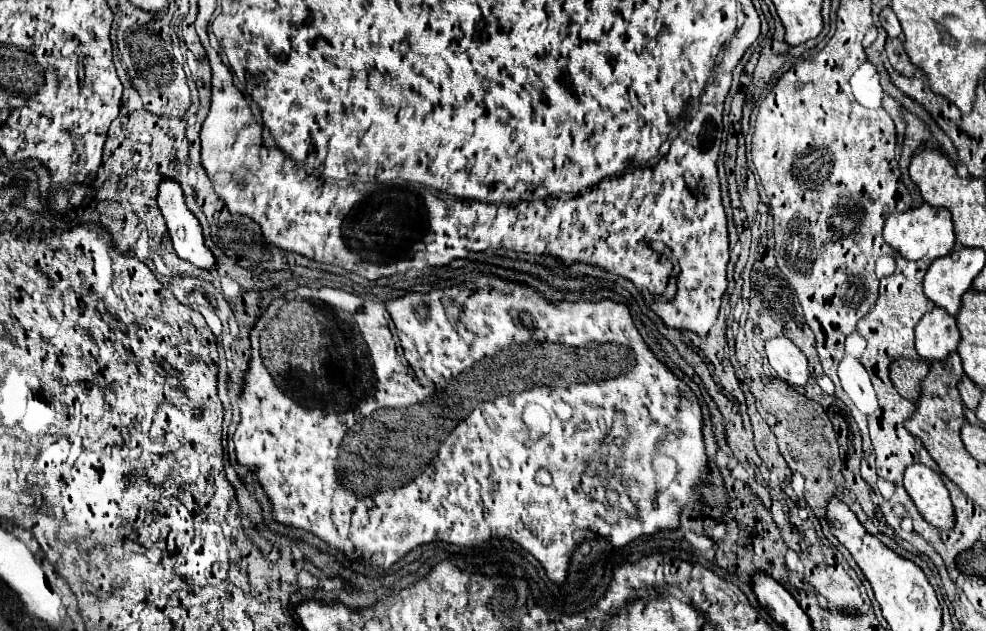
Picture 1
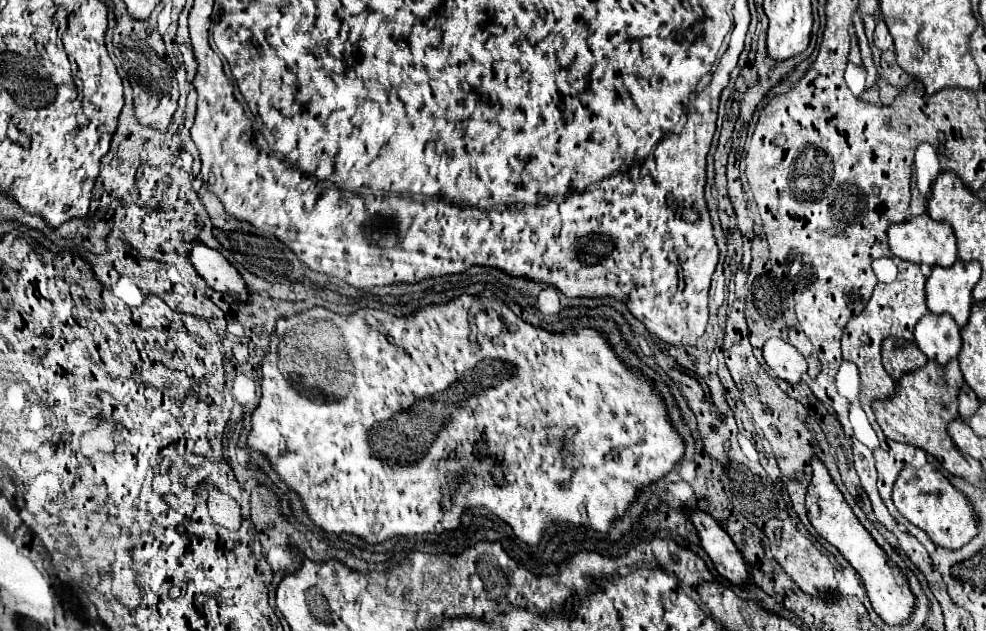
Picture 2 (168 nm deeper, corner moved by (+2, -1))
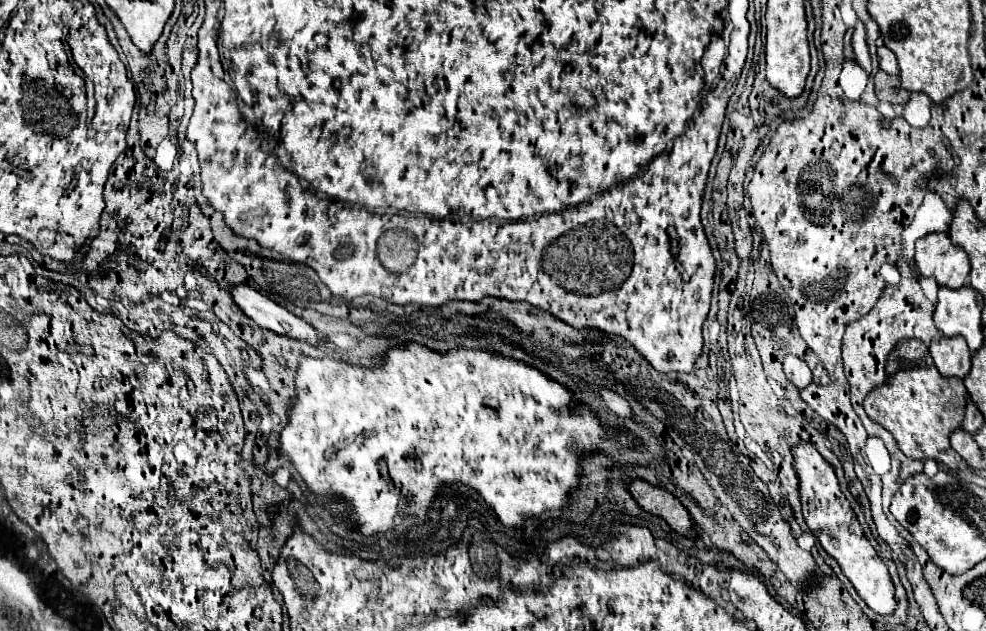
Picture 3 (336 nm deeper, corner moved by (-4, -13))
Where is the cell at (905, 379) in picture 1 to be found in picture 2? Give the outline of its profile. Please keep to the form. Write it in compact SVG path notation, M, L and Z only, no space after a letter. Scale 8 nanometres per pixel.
M888 337L882 343L882 363L894 381L898 381L902 373L922 367L926 361L928 357L912 341Z

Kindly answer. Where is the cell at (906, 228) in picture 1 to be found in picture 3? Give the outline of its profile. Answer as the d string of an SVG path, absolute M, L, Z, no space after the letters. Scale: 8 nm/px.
M928 233L918 239L914 263L922 277L932 277L950 289L964 287L970 273L966 251L954 245L948 233Z

